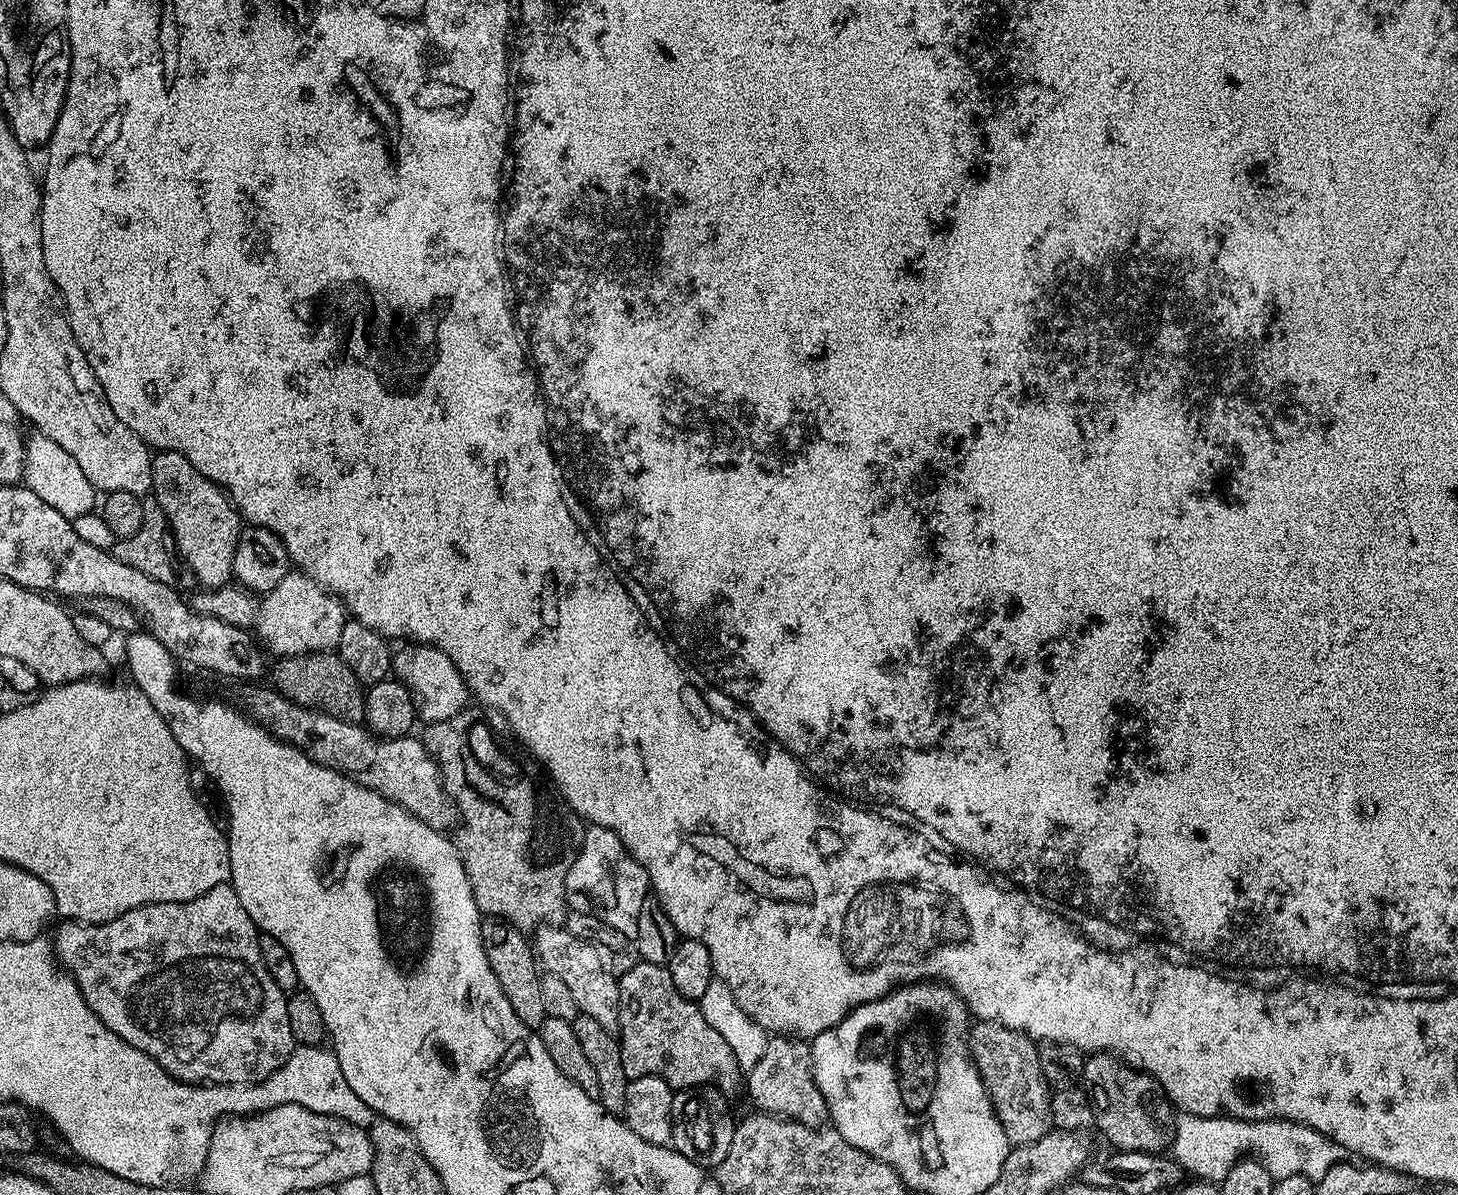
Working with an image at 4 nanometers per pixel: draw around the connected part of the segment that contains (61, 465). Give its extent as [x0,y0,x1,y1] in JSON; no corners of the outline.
[22,434,97,521]

